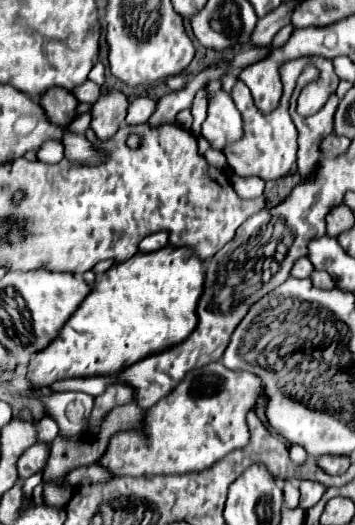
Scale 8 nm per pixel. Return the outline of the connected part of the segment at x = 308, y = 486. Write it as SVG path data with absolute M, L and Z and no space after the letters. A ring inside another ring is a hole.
M300 481L300 507L302 509L310 509L312 505L316 505L320 501L320 497L324 495L326 487L322 483L316 481Z

